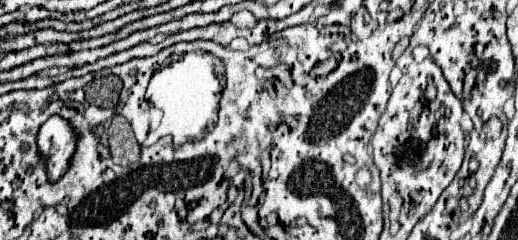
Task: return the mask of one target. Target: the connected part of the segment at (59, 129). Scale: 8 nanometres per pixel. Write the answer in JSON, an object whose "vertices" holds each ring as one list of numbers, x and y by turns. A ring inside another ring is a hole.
{"vertices":[[52,115,40,127,38,147,40,147,40,153,46,157,50,181,56,181,66,173,68,161,74,153,74,139,76,139,76,133,58,115]]}

